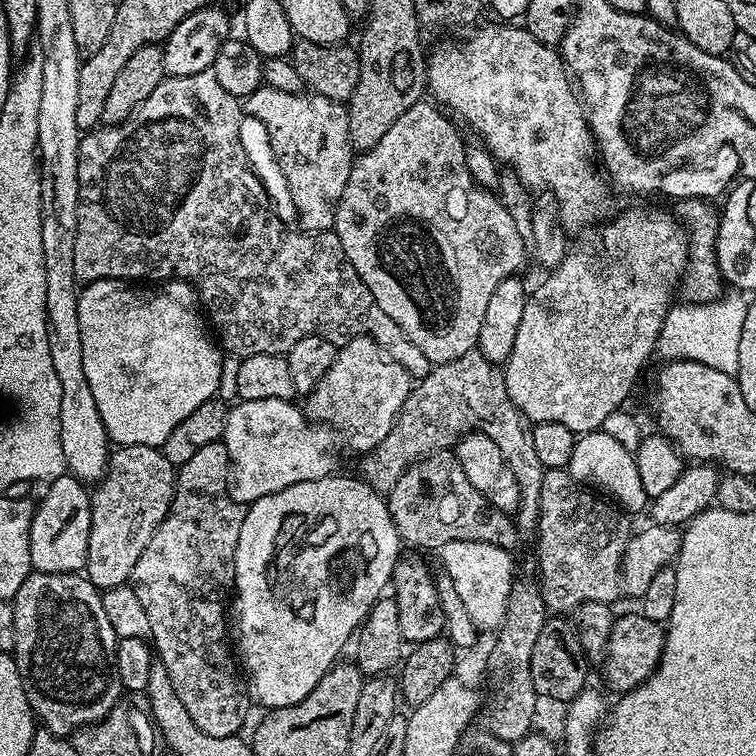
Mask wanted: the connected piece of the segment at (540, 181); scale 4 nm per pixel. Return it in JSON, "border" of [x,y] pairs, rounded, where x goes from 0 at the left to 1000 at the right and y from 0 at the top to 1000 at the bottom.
{"border":[[[655,29],[655,30],[656,30],[656,32],[646,32],[646,33],[643,33],[643,34],[642,34],[642,37],[635,37],[635,36],[631,36],[631,37],[630,37],[630,38],[628,38],[628,40],[624,40],[624,41],[630,41],[630,40],[631,40],[631,42],[624,42],[624,44],[622,44],[622,45],[620,45],[620,48],[619,48],[619,49],[616,49],[616,50],[615,50],[615,53],[614,53],[614,54],[611,54],[611,56],[610,56],[610,58],[607,58],[607,56],[606,56],[606,54],[603,54],[603,53],[587,53],[587,54],[585,54],[585,56],[583,56],[583,58],[582,58],[582,60],[579,60],[579,61],[578,61],[578,63],[577,63],[577,65],[574,65],[574,66],[573,66],[573,69],[571,69],[571,66],[570,66],[570,67],[567,67],[567,69],[566,69],[566,70],[565,70],[565,120],[566,120],[566,122],[567,122],[567,123],[570,123],[570,124],[571,124],[571,122],[573,122],[573,124],[574,124],[574,126],[577,126],[577,128],[574,128],[574,132],[575,132],[575,136],[577,136],[577,138],[578,138],[578,139],[582,139],[582,140],[589,140],[589,139],[587,139],[587,138],[593,138],[593,143],[594,143],[594,144],[593,144],[593,143],[591,143],[591,147],[593,147],[593,148],[594,148],[594,149],[598,149],[598,148],[604,148],[604,151],[606,151],[606,152],[608,152],[608,153],[610,153],[610,156],[611,156],[611,157],[614,157],[614,159],[615,159],[615,161],[616,161],[616,163],[619,163],[619,164],[620,164],[620,167],[622,167],[622,168],[624,168],[624,169],[626,169],[626,172],[627,172],[627,173],[630,173],[630,175],[631,175],[631,177],[632,177],[632,179],[635,179],[635,185],[634,185],[634,189],[635,189],[635,190],[636,190],[636,192],[639,192],[639,194],[642,194],[642,196],[644,196],[644,197],[646,197],[646,200],[647,200],[647,201],[649,201],[649,202],[651,202],[651,206],[652,206],[652,209],[653,209],[653,210],[656,210],[656,213],[657,213],[657,214],[660,214],[660,216],[661,216],[661,217],[663,217],[663,218],[667,218],[667,217],[669,217],[669,218],[667,218],[667,220],[671,220],[671,221],[672,221],[672,222],[673,222],[673,224],[676,224],[676,226],[679,226],[679,228],[681,228],[681,229],[683,229],[683,233],[684,233],[684,235],[685,235],[685,237],[688,237],[688,238],[689,238],[689,241],[690,241],[690,242],[692,242],[692,243],[693,243],[693,245],[694,245],[694,247],[696,247],[696,249],[697,249],[697,250],[700,250],[700,251],[709,251],[709,249],[726,249],[726,251],[728,251],[728,253],[730,253],[730,259],[731,259],[731,261],[730,261],[730,259],[729,259],[729,263],[730,263],[730,265],[731,265],[731,266],[733,266],[733,269],[734,269],[734,271],[735,271],[735,275],[737,275],[737,278],[739,278],[739,280],[741,280],[741,295],[742,295],[742,296],[745,296],[745,298],[746,298],[746,300],[747,300],[747,303],[751,303],[751,304],[758,304],[758,303],[757,303],[757,302],[767,302],[767,300],[770,300],[770,299],[771,299],[771,296],[778,296],[778,295],[780,295],[780,294],[782,294],[782,291],[788,291],[788,290],[791,290],[791,288],[792,288],[792,286],[794,286],[794,284],[796,284],[796,283],[798,283],[798,280],[799,280],[799,275],[804,275],[804,274],[807,274],[807,272],[808,272],[808,270],[810,270],[810,265],[808,265],[808,262],[807,262],[807,261],[804,261],[804,249],[806,249],[806,245],[804,245],[804,243],[803,243],[803,242],[800,242],[800,239],[799,239],[799,238],[798,238],[798,237],[796,237],[796,233],[795,233],[795,229],[794,229],[794,228],[792,228],[792,226],[790,226],[790,228],[791,228],[791,229],[788,229],[788,228],[787,228],[787,225],[786,225],[786,224],[783,224],[783,217],[782,217],[782,214],[780,214],[780,213],[778,213],[778,210],[780,210],[780,209],[782,209],[782,206],[783,206],[783,210],[784,210],[784,206],[786,206],[786,187],[784,187],[784,184],[783,184],[783,168],[780,168],[780,165],[778,165],[778,155],[776,155],[776,152],[775,152],[775,144],[774,144],[774,142],[772,142],[772,139],[771,139],[771,136],[770,136],[770,134],[769,134],[769,131],[767,131],[767,128],[766,128],[766,126],[765,126],[765,122],[763,122],[763,118],[762,118],[762,116],[761,116],[761,115],[759,115],[759,111],[758,111],[758,107],[757,107],[757,106],[755,106],[755,104],[754,104],[754,101],[753,101],[753,97],[751,97],[751,95],[750,95],[750,94],[749,94],[749,91],[747,91],[747,89],[746,89],[746,82],[745,82],[745,78],[743,78],[743,75],[742,75],[742,73],[741,73],[741,70],[739,70],[739,67],[737,67],[737,65],[735,65],[735,63],[734,63],[734,62],[731,62],[731,60],[728,60],[728,58],[718,58],[718,57],[717,57],[717,56],[712,56],[712,50],[706,50],[706,45],[701,45],[701,44],[700,44],[700,42],[698,42],[698,38],[697,38],[697,37],[694,37],[694,36],[692,36],[692,34],[684,34],[684,33],[683,33],[683,32],[681,32],[681,30],[677,30],[677,29]]]}

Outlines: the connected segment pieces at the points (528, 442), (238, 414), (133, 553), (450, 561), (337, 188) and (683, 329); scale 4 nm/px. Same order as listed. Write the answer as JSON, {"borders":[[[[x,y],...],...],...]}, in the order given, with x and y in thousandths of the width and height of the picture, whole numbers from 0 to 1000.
{"borders":[[[[632,463],[575,483],[546,512],[516,574],[500,585],[495,597],[480,599],[478,608],[481,610],[474,628],[497,651],[512,653],[544,614],[573,598],[597,594],[615,571],[622,570],[636,571],[659,585],[659,595],[664,595],[664,606],[669,606],[688,644],[688,669],[680,683],[684,710],[689,716],[705,716],[713,702],[714,653],[722,620],[706,595],[704,561],[677,536],[669,521],[665,491]]],[[[352,526],[317,529],[303,538],[294,586],[302,597],[307,657],[317,667],[335,667],[341,659],[352,659],[352,653],[368,653],[368,648],[378,648],[378,643],[389,643],[394,638],[415,638],[415,632],[431,632],[446,623],[446,573],[433,561],[410,558],[401,538],[392,536],[390,540],[389,536],[386,529]]],[[[165,587],[144,602],[143,620],[119,651],[122,679],[114,761],[127,778],[153,778],[173,769],[177,743],[188,738],[193,717],[204,712],[204,701],[209,701],[225,675],[233,620],[234,615],[224,611],[212,593]]],[[[622,714],[590,717],[579,728],[579,735],[587,745],[583,746],[585,755],[595,759],[595,770],[601,770],[601,780],[606,780],[606,791],[611,791],[611,802],[616,802],[616,812],[622,812],[631,832],[660,832],[671,817],[671,799],[680,771],[677,734],[673,726],[660,725],[648,717]]],[[[345,114],[321,128],[320,143],[352,167],[357,193],[388,254],[396,300],[405,307],[443,303],[444,269],[458,246],[458,235],[463,235],[468,210],[468,194],[460,180],[459,142],[430,127]]],[[[954,390],[951,397],[944,397],[940,402],[899,399],[899,403],[896,401],[885,406],[873,438],[872,464],[874,467],[878,464],[884,476],[917,476],[929,479],[934,484],[944,484],[944,489],[972,495],[976,489],[976,451],[981,448],[981,426],[987,426],[989,403],[983,390],[968,390],[974,392]]]]}

